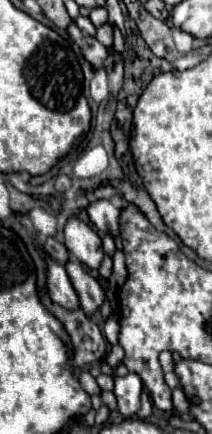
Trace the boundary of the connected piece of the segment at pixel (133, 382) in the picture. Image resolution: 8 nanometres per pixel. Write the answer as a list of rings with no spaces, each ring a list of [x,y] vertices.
[[[136,373],[116,377],[114,395],[118,399],[118,411],[122,417],[136,415],[136,411],[140,409],[140,393],[142,393],[142,379]]]

